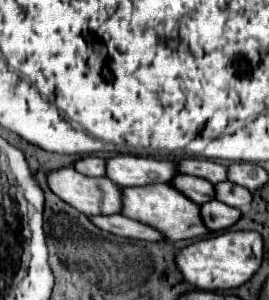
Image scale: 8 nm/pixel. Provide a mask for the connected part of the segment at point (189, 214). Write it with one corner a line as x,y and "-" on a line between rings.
149,185
149,187
125,187
123,189
123,215
137,219
141,223
147,223
161,233
169,241
185,241
185,239
197,239
209,235
209,229
205,227
201,219
201,207
187,199
181,191
177,191
173,185

